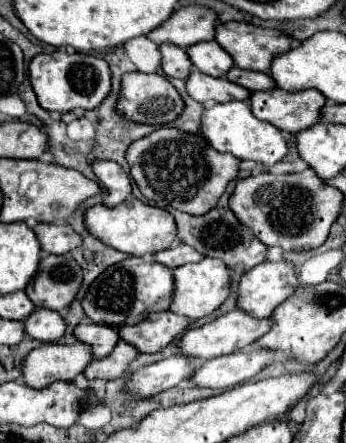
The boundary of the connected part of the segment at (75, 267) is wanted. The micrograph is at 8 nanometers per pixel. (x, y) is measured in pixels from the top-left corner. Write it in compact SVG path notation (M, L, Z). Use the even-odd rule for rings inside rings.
M45 255L39 263L39 275L35 275L35 279L27 285L25 293L37 307L61 311L73 303L81 283L83 283L83 269L75 259L71 259L71 255Z

